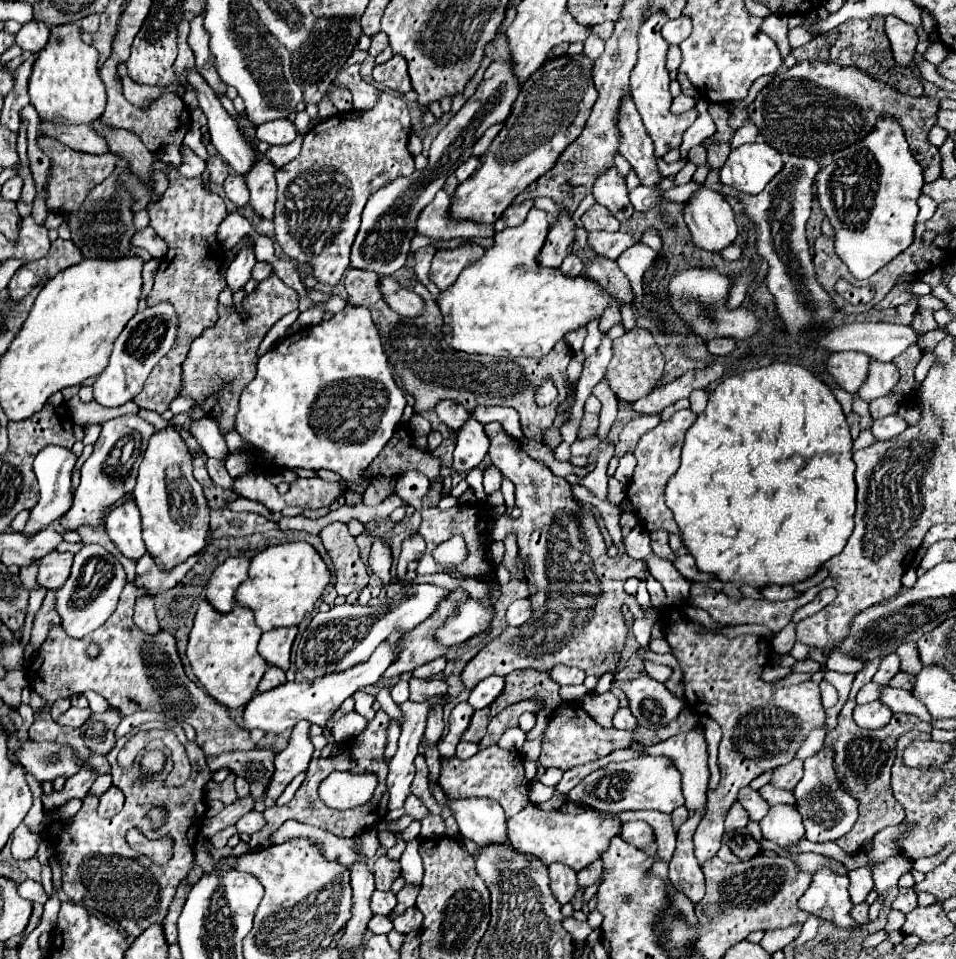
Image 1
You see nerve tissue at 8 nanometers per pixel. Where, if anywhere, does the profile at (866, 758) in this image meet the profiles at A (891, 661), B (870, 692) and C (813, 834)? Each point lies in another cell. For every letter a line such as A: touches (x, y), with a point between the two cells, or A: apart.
A: touches (877, 669)
B: touches (859, 690)
C: touches (843, 789)

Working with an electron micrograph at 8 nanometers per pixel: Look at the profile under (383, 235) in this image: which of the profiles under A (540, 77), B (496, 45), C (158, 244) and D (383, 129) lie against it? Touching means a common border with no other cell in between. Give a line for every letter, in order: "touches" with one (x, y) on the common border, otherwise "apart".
A: touches (513, 103)
B: touches (496, 60)
C: apart
D: touches (365, 206)

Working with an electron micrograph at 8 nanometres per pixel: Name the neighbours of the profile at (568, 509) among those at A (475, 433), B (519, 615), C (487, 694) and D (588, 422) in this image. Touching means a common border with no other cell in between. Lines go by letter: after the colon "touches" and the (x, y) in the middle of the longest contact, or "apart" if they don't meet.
A: touches (488, 439)
B: touches (528, 619)
C: touches (487, 677)
D: apart

